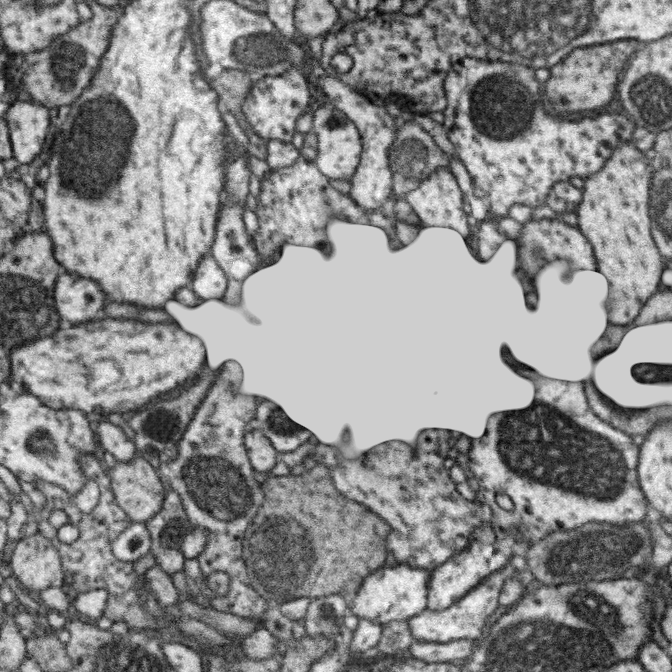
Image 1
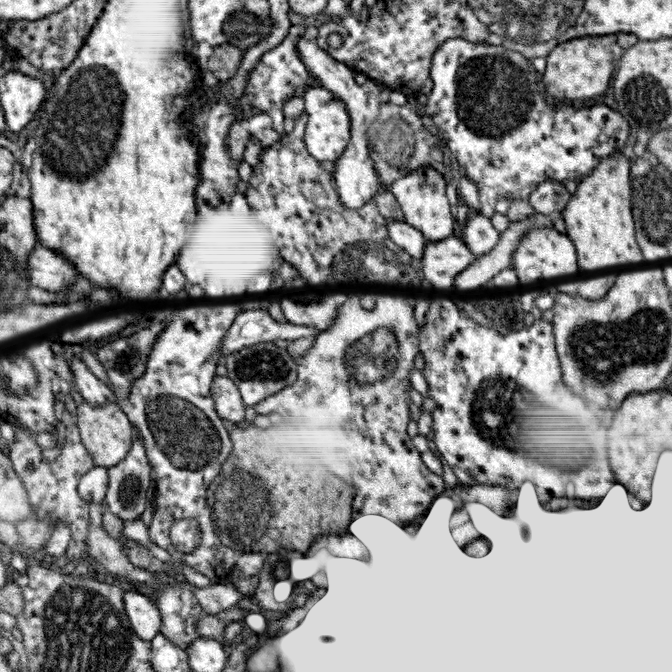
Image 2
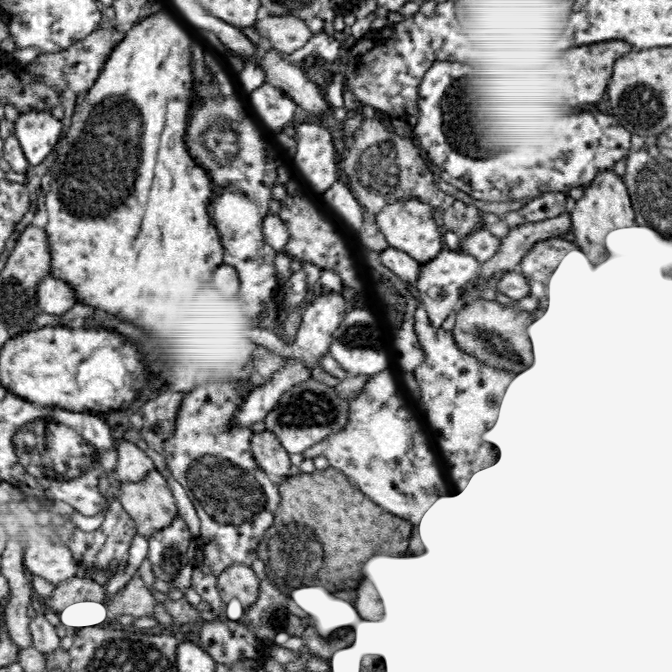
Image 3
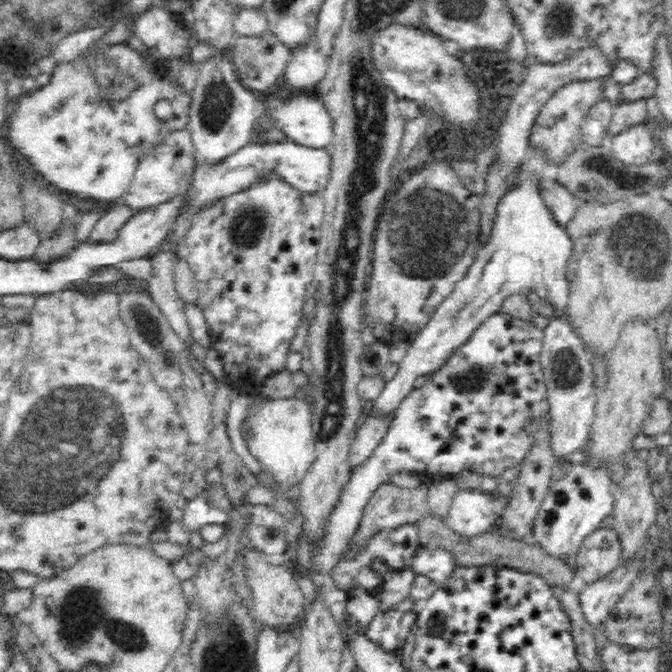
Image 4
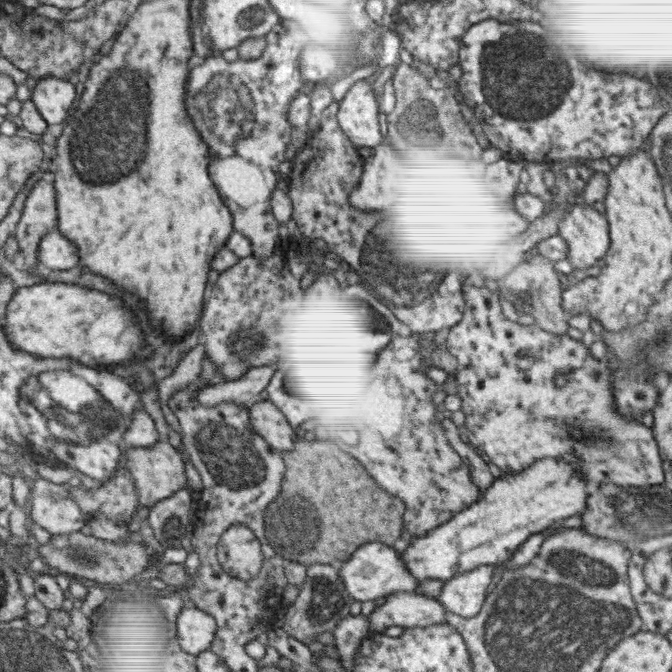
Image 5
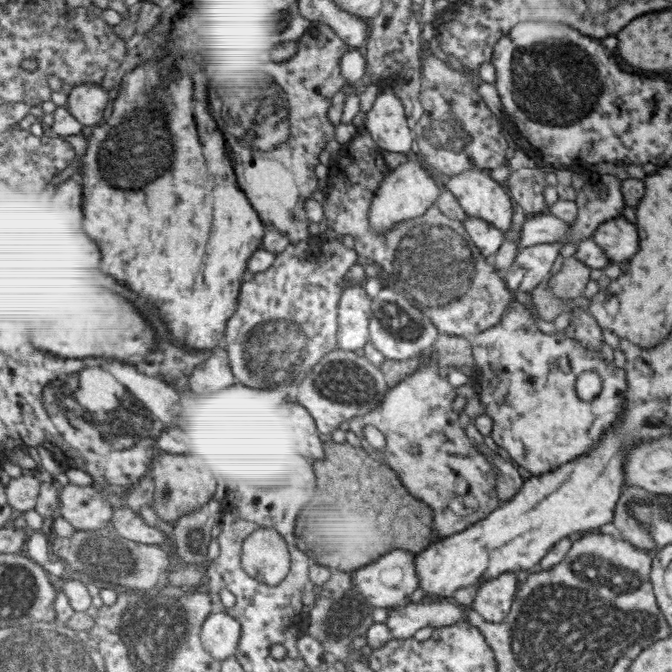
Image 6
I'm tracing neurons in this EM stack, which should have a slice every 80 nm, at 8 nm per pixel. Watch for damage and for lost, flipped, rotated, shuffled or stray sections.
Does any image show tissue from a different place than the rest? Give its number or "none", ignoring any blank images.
4

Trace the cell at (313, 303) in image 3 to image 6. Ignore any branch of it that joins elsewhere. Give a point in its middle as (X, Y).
(353, 307)

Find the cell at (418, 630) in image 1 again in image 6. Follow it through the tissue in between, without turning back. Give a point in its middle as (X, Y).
(493, 600)

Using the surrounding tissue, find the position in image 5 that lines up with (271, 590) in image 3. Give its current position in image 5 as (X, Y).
(270, 556)

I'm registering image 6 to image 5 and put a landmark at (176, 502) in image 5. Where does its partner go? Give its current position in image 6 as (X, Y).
(201, 504)

